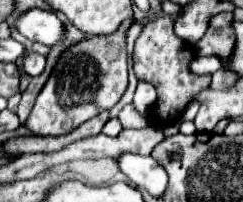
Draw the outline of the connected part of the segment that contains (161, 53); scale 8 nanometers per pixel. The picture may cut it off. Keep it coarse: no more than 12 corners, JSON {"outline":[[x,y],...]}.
{"outline":[[167,16],[135,40],[133,70],[159,88],[153,120],[173,122],[211,76],[189,72],[193,46]]}

